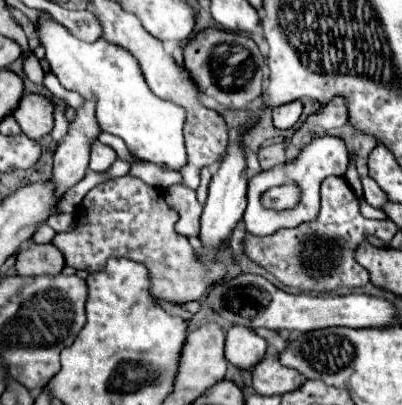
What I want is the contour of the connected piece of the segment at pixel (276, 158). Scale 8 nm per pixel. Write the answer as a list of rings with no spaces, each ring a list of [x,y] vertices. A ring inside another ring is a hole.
[[[270,144],[270,146],[272,146],[270,152],[264,152],[264,150],[258,152],[262,170],[270,170],[270,168],[274,168],[274,166],[282,166],[282,164],[286,162],[286,158],[282,158],[282,146],[280,146],[280,144]],[[276,146],[278,146],[278,150],[276,150]]]

